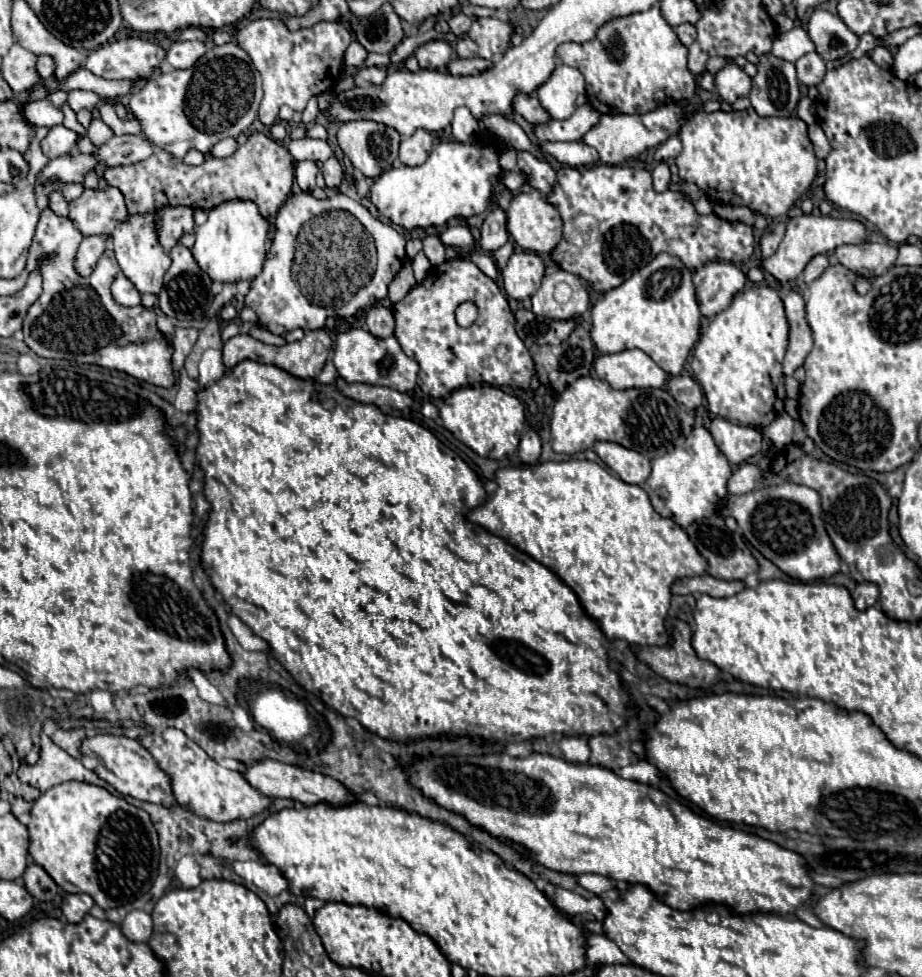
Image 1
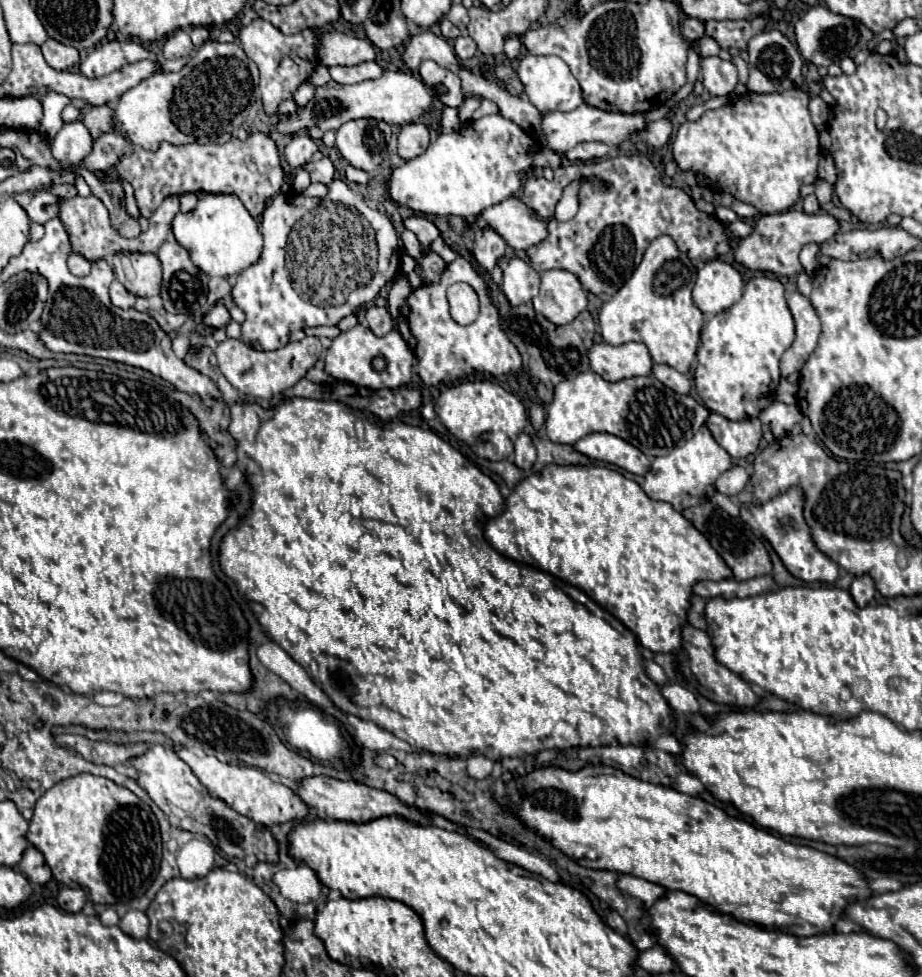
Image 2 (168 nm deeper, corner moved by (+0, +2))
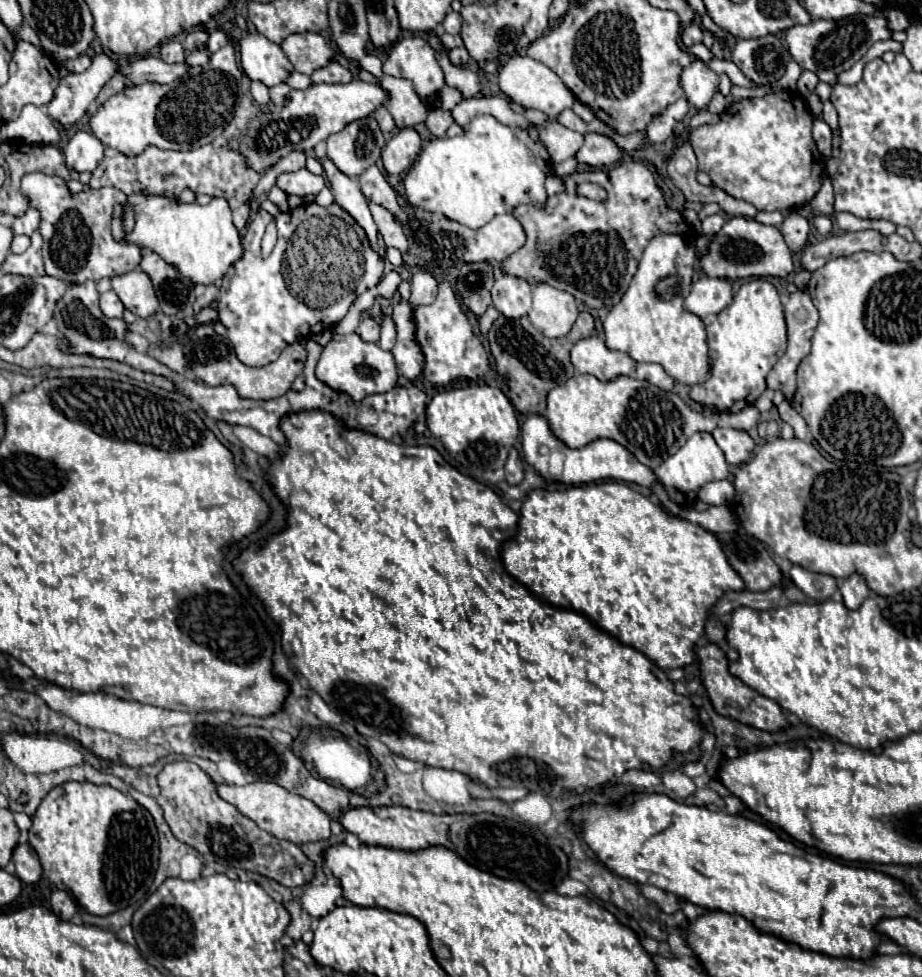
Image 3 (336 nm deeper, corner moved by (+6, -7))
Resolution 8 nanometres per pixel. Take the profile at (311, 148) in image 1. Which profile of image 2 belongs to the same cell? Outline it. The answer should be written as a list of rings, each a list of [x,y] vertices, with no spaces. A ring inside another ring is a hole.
[[[295,135],[283,149],[283,159],[289,167],[303,167],[317,151],[319,147],[309,135]]]

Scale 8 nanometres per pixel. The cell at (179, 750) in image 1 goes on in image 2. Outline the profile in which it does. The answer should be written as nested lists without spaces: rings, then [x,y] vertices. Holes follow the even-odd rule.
[[[173,745],[173,751],[177,753],[177,757],[181,761],[185,761],[191,767],[195,777],[201,781],[201,785],[207,787],[207,791],[213,797],[225,801],[233,811],[253,819],[255,823],[261,823],[261,825],[269,827],[273,823],[285,823],[285,821],[291,821],[291,819],[303,819],[307,815],[307,805],[297,797],[297,793],[291,787],[275,783],[269,777],[265,777],[261,769],[221,763],[217,757],[211,757],[211,755],[199,757],[199,755],[191,753],[185,745]]]

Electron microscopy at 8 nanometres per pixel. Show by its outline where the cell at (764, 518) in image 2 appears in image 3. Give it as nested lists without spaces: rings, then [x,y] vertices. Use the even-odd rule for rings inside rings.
[[[793,566],[789,574],[791,574],[791,580],[795,582],[795,586],[813,600],[819,600],[819,602],[829,600],[833,596],[833,592],[837,590],[837,582],[829,574],[801,570],[801,566]]]

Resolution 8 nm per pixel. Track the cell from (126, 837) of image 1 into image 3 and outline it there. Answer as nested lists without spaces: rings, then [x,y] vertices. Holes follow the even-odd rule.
[[[65,782],[55,786],[43,798],[33,816],[29,844],[39,854],[43,876],[59,890],[67,890],[81,910],[95,916],[113,914],[145,898],[149,886],[153,884],[159,858],[157,828],[147,808],[139,806],[131,796],[125,796],[111,786],[97,786],[91,782]]]

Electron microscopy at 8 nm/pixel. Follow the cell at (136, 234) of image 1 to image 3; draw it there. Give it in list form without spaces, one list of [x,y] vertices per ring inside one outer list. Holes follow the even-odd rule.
[[[131,270],[127,274],[115,276],[111,280],[113,290],[117,292],[123,306],[139,318],[149,318],[159,308],[155,290],[149,282],[149,276],[143,270]]]

